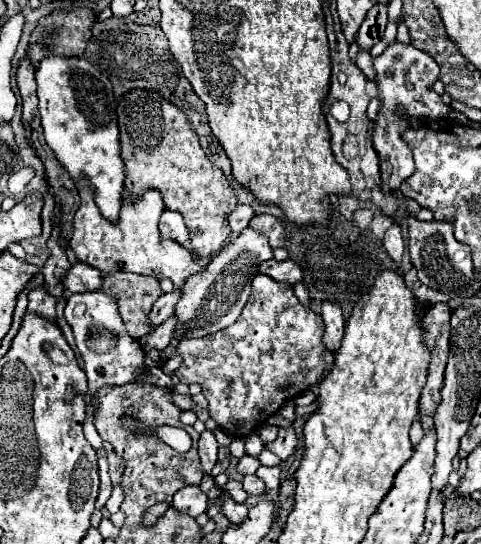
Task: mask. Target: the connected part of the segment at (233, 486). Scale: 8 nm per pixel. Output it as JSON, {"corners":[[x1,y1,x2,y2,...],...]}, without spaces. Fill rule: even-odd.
{"corners":[[230,479,222,490,227,491,237,503,244,503,247,498,247,493,242,488,241,482]]}

